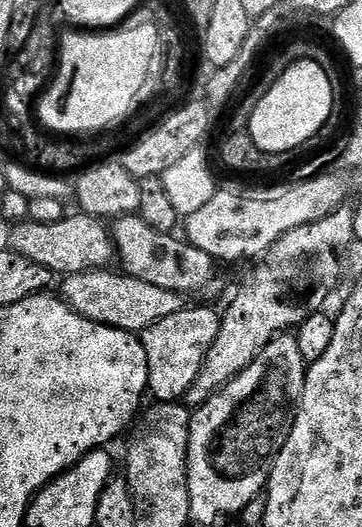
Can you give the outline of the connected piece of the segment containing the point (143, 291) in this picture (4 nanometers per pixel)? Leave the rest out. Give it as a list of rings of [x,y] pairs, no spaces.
[[[108,268],[66,275],[62,279],[63,301],[91,322],[132,332],[148,330],[150,326],[157,324],[157,320],[165,320],[165,316],[173,316],[173,312],[184,310],[184,295],[157,288],[153,284],[145,284],[145,280],[137,280],[122,272],[114,274],[113,271],[114,269]]]

